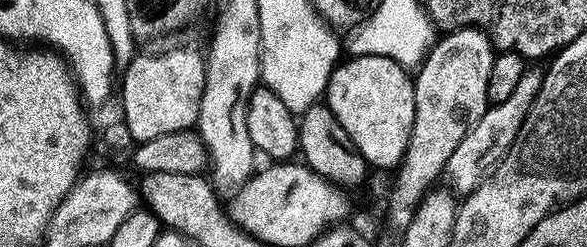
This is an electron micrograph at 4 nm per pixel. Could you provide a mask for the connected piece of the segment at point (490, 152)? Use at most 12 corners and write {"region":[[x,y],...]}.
{"region":[[527,64],[511,96],[491,104],[443,171],[462,197],[501,162],[539,95]]}

